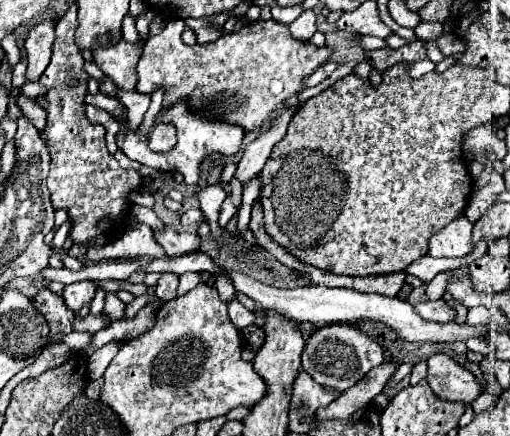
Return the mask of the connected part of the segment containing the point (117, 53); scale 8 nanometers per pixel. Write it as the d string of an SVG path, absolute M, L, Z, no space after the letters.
M120 41L116 45L108 47L94 47L94 63L104 71L106 77L110 77L118 87L134 91L138 75L136 75L136 63L140 59L142 49L138 45Z

